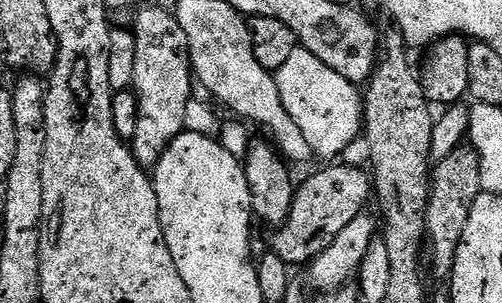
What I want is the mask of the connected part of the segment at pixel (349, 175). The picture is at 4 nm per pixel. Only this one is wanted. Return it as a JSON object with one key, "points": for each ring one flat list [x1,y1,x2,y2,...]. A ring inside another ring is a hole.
{"points":[[325,165,318,175,313,175,305,184,298,186,293,193,293,204,287,221,272,232,272,254,283,263,308,265,323,249,355,221,371,203,371,179,362,168,344,165],[337,166,337,167,333,167]]}

